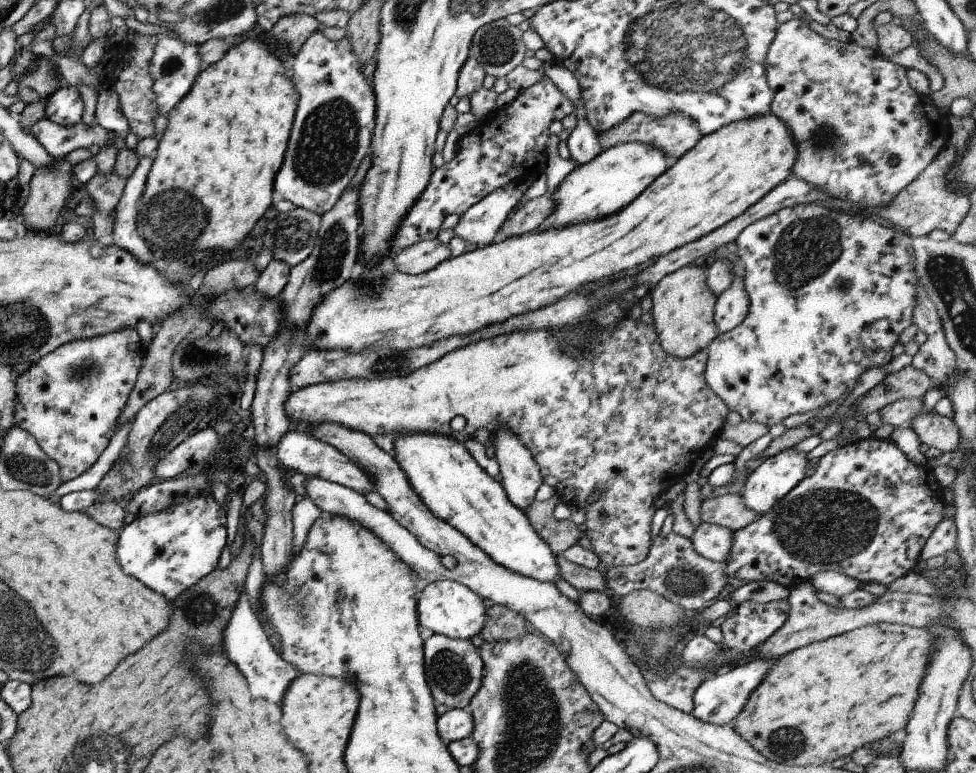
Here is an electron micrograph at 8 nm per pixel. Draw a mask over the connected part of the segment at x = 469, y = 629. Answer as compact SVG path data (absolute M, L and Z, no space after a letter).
M441 579L428 583L419 594L416 599L416 613L418 623L423 628L452 639L470 640L474 634L479 634L486 609L482 598L471 592L469 587L449 579Z

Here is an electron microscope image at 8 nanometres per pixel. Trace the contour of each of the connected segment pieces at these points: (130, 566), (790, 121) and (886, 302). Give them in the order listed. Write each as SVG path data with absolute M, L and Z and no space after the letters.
M176 494L166 509L137 515L118 532L115 556L125 574L137 578L142 585L159 593L165 600L176 600L185 589L196 584L218 566L218 558L225 546L225 512L211 494Z
M792 18L776 28L775 36L766 52L764 65L767 86L773 93L770 112L785 123L796 144L796 161L792 166L791 176L804 180L809 186L814 186L814 189L825 190L836 199L861 203L863 206L885 206L894 194L900 193L900 190L905 188L936 157L936 154L948 145L947 115L933 106L928 95L918 95L909 86L906 70L903 67L885 60L873 49L858 46L851 40L839 42L834 39L825 39L809 29L803 21Z
M801 204L783 207L768 217L749 223L733 241L743 270L743 284L749 306L745 318L731 330L718 333L707 346L708 360L704 368L704 379L709 388L725 403L729 411L737 411L742 420L761 423L769 428L789 414L811 412L829 404L844 392L850 392L864 370L881 366L891 360L891 348L898 342L901 330L912 323L912 310L916 301L915 255L910 235L880 225L861 215L849 215L843 211L832 211L822 205Z

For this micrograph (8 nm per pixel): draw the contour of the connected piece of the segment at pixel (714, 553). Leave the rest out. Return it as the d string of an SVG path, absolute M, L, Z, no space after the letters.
M701 521L694 526L690 541L697 554L724 566L730 547L730 534L726 528Z

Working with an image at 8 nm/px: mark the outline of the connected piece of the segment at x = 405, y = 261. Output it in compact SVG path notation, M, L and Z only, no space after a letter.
M435 238L416 242L391 257L393 266L399 272L421 274L435 268L450 256L447 243L441 243Z

